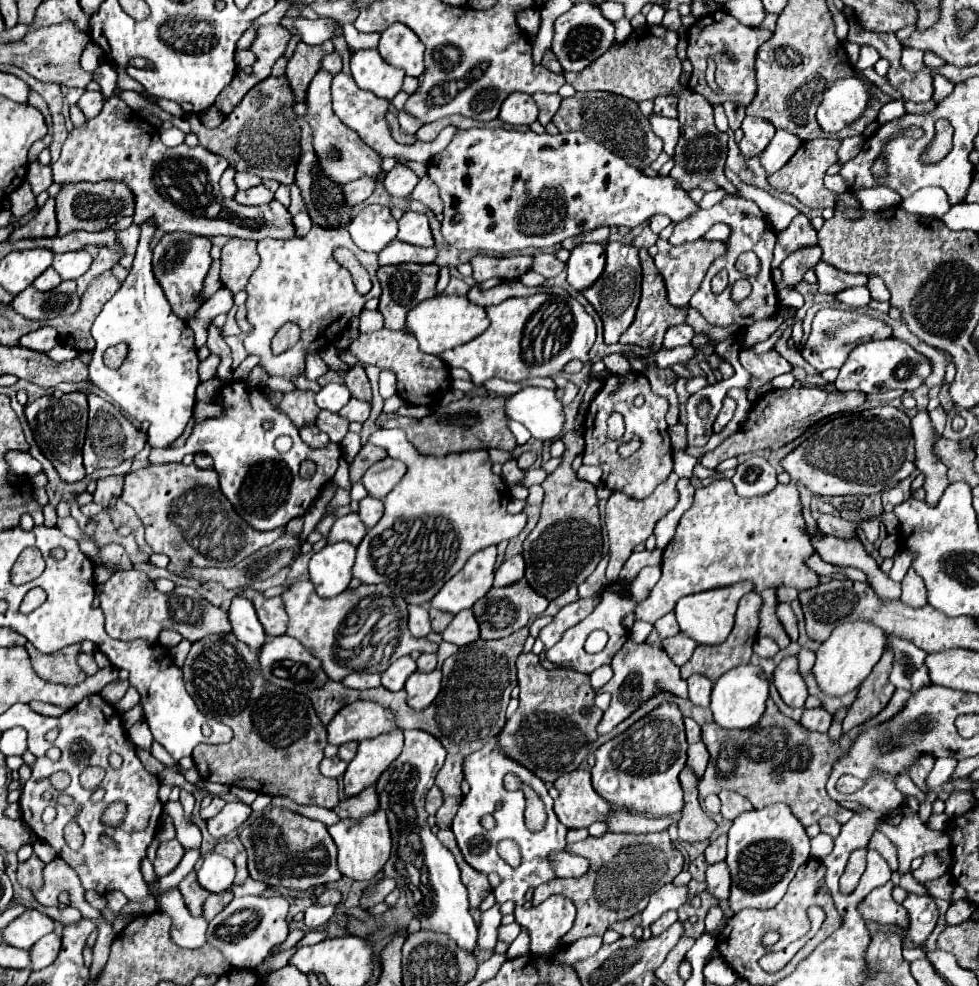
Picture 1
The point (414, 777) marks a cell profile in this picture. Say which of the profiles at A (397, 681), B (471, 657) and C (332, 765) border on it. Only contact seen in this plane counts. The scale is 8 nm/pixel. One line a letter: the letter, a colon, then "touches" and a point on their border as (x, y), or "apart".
A: apart
B: touches (440, 743)
C: apart

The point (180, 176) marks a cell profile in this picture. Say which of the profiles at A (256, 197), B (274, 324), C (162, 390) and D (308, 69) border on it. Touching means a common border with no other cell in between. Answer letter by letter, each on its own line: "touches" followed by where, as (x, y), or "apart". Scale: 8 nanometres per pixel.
A: touches (243, 203)
B: touches (276, 238)
C: touches (154, 221)
D: apart

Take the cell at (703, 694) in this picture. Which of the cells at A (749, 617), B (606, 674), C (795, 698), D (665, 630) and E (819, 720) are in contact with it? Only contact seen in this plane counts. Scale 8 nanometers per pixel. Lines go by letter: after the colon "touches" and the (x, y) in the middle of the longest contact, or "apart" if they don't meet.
A: touches (702, 675)
B: apart
C: apart
D: apart
E: apart

